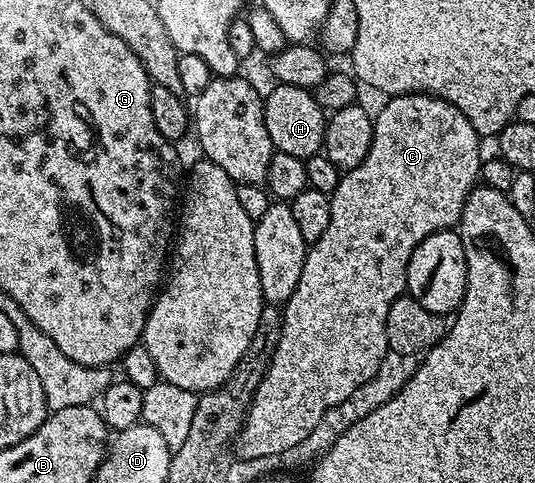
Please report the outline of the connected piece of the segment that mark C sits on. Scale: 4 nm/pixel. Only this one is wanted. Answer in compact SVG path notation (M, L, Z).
M412 92L411 94L407 94L406 96L390 96L389 101L387 102L387 106L385 106L383 110L376 110L375 115L373 116L373 141L371 142L371 150L367 154L367 158L363 158L363 162L359 166L348 169L348 171L346 171L344 175L342 175L339 186L329 196L331 218L327 222L327 230L323 230L323 238L316 240L314 244L308 249L308 251L306 251L305 261L303 262L303 274L299 274L299 286L295 286L295 294L291 294L291 298L283 306L283 315L281 318L281 337L279 338L277 345L275 346L275 354L271 358L269 368L265 372L265 376L261 380L260 386L255 390L253 401L249 404L249 412L245 416L245 427L242 428L240 436L236 437L235 440L236 451L237 448L239 451L241 451L241 453L239 453L240 459L259 459L267 455L283 454L285 450L291 450L292 448L300 449L303 445L302 443L304 442L304 440L307 439L308 436L311 435L312 432L320 426L321 419L323 419L324 416L328 414L329 408L339 407L340 404L344 402L344 400L351 399L352 396L355 395L356 392L364 386L364 384L369 384L373 379L376 378L377 371L379 371L381 368L381 359L383 359L384 356L387 356L387 353L389 352L389 343L387 342L387 310L391 310L391 302L395 302L395 298L402 295L402 293L406 291L405 279L407 278L407 266L409 265L411 254L415 250L415 246L419 242L423 242L423 238L427 238L428 236L435 234L436 232L456 229L458 225L460 225L461 215L463 214L463 206L467 202L469 193L473 191L481 175L481 162L483 159L483 153L481 153L481 144L483 144L483 140L482 137L477 135L475 126L471 126L471 122L467 122L467 118L463 118L461 111L459 111L459 109L455 106L451 106L451 102L447 102L446 100L439 98L438 96L429 96L425 92Z

